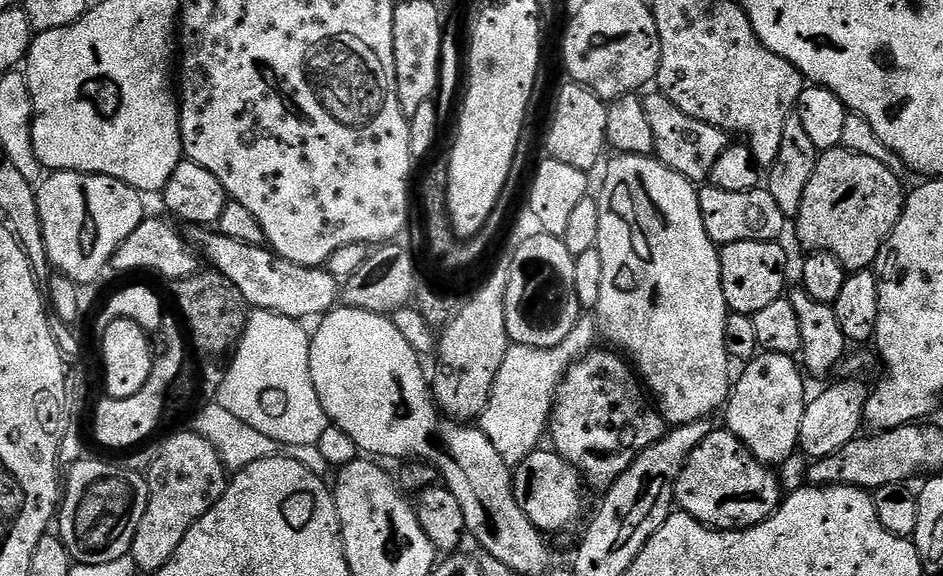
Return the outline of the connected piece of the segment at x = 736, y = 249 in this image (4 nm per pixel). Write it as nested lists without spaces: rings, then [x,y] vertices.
[[[763,240],[762,242],[734,242],[720,248],[720,281],[722,294],[728,303],[729,313],[753,316],[758,310],[770,306],[770,302],[785,295],[784,283],[788,280],[788,256],[783,243]]]

